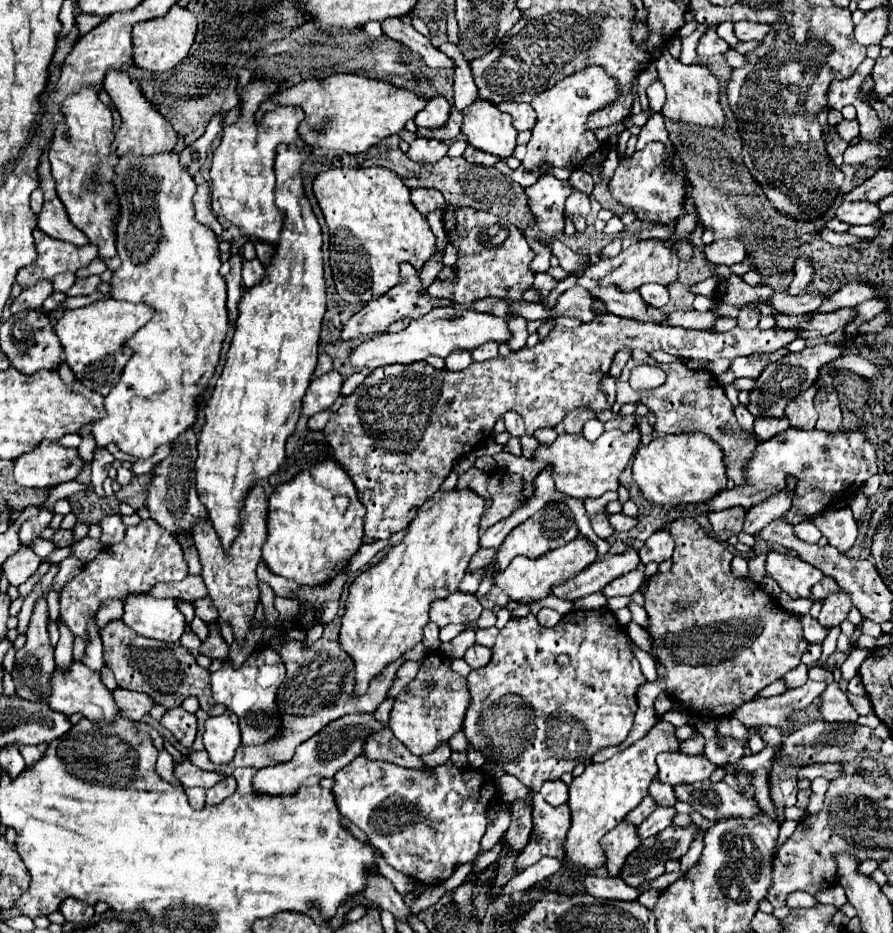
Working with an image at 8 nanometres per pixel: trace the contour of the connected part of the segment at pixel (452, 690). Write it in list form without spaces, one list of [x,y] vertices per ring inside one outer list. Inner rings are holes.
[[[430,651],[424,657],[418,675],[396,697],[388,725],[394,731],[396,739],[400,739],[400,743],[404,743],[414,755],[426,755],[432,753],[438,745],[448,743],[452,735],[456,735],[462,729],[466,707],[466,679],[450,669],[448,659],[440,651]]]

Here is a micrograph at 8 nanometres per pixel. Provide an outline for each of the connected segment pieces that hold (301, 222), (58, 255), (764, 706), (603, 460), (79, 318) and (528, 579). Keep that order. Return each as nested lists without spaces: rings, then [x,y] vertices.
[[[280,145],[278,147],[278,155],[276,155],[276,165],[274,165],[274,171],[276,171],[276,205],[278,209],[282,209],[284,213],[284,227],[282,227],[282,235],[280,235],[280,241],[276,245],[276,255],[274,259],[266,265],[266,281],[262,281],[260,285],[248,289],[242,299],[240,299],[240,305],[238,305],[238,319],[236,319],[236,333],[232,337],[232,343],[230,343],[230,349],[228,349],[228,357],[226,357],[226,365],[224,365],[224,371],[222,375],[218,377],[216,381],[216,387],[214,387],[214,393],[210,397],[210,401],[206,403],[204,407],[204,413],[206,413],[206,423],[202,427],[202,433],[200,433],[200,441],[198,441],[198,459],[196,459],[196,489],[198,489],[198,497],[202,501],[202,505],[208,509],[208,515],[210,515],[210,521],[222,541],[222,547],[224,551],[228,553],[234,539],[238,537],[240,533],[240,513],[242,513],[242,507],[244,507],[244,499],[246,495],[250,493],[250,489],[258,483],[258,479],[268,479],[272,475],[276,475],[280,471],[280,465],[286,463],[286,441],[288,437],[294,433],[296,429],[296,423],[300,419],[300,409],[302,409],[302,397],[306,395],[308,387],[310,387],[310,379],[312,379],[312,373],[316,369],[316,359],[318,359],[318,337],[320,337],[320,323],[322,323],[322,315],[324,315],[324,303],[326,303],[326,285],[324,285],[324,277],[322,277],[322,233],[320,233],[320,225],[318,225],[318,219],[316,215],[312,213],[312,207],[304,195],[304,189],[302,189],[302,177],[300,177],[300,169],[302,169],[302,163],[306,161],[310,153],[310,147],[304,147],[304,149],[296,149],[296,147],[288,147],[288,145]]]
[[[40,229],[34,231],[34,241],[38,253],[36,263],[23,267],[16,276],[16,281],[22,289],[32,287],[42,279],[54,281],[56,275],[66,271],[76,273],[78,269],[88,267],[88,263],[98,257],[98,251],[92,243],[86,247],[76,247],[66,241],[56,241],[44,235]]]
[[[806,683],[798,689],[788,689],[778,697],[768,697],[768,699],[754,697],[752,701],[742,703],[734,711],[734,717],[746,727],[758,727],[758,725],[782,727],[794,711],[808,707],[824,689],[826,683]]]
[[[634,427],[628,433],[622,433],[620,429],[614,431],[604,431],[594,443],[584,439],[584,435],[570,435],[570,433],[562,433],[556,437],[554,443],[550,445],[540,445],[534,453],[532,459],[526,457],[516,457],[512,453],[500,451],[494,455],[496,463],[512,473],[518,473],[524,477],[524,497],[530,495],[532,489],[532,477],[536,477],[542,467],[554,465],[554,479],[556,479],[556,489],[568,497],[576,497],[576,499],[596,499],[600,495],[604,495],[606,491],[618,491],[620,485],[620,475],[624,473],[630,457],[634,455],[634,451],[640,445],[640,431],[638,427]]]
[[[118,299],[94,301],[88,307],[66,311],[56,321],[54,331],[60,337],[66,363],[74,371],[76,379],[84,387],[106,397],[120,379],[126,359],[132,355],[132,349],[126,347],[126,341],[136,333],[136,329],[148,323],[154,313],[156,311],[148,303],[128,303]]]
[[[576,537],[572,543],[552,549],[538,559],[516,557],[508,565],[508,569],[494,573],[494,585],[500,587],[504,593],[508,593],[508,597],[512,601],[520,601],[520,599],[536,599],[538,601],[538,599],[544,599],[546,595],[550,595],[552,587],[562,585],[566,579],[572,579],[574,575],[578,575],[582,569],[586,569],[594,561],[596,561],[596,547],[586,537]]]

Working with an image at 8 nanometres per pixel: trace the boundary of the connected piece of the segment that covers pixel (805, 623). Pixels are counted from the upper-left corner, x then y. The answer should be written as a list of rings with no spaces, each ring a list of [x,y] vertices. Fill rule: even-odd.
[[[798,615],[802,627],[804,627],[804,637],[808,643],[822,643],[824,637],[828,635],[828,631],[824,627],[820,627],[820,623],[810,617],[810,615]]]

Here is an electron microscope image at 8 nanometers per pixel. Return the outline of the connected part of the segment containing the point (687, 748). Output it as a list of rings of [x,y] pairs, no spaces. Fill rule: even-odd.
[[[696,733],[692,739],[688,739],[688,741],[684,741],[684,751],[682,753],[686,753],[686,755],[702,755],[704,753],[704,737],[700,735],[700,733]]]

